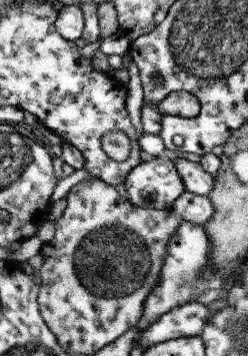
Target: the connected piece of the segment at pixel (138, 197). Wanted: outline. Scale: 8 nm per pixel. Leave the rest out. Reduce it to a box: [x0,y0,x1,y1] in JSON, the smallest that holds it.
[122,156,185,209]

